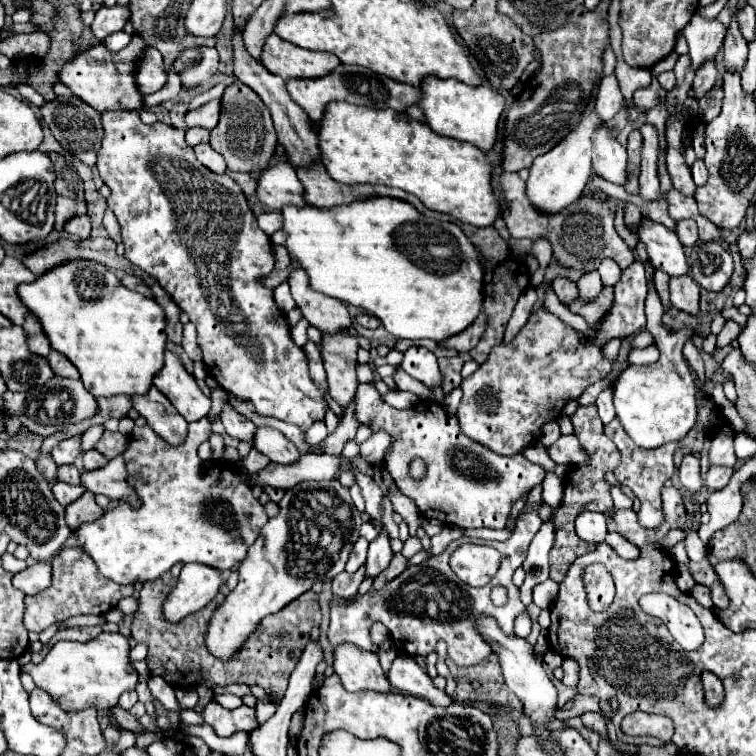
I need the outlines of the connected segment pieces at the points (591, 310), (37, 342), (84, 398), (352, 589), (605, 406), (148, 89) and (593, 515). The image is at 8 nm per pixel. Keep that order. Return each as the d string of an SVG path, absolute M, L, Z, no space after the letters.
M604 286L600 296L592 302L584 302L580 298L576 298L572 304L570 304L570 310L574 314L580 314L590 326L592 324L598 324L600 318L604 316L604 312L610 308L610 286Z
M28 314L26 316L26 320L24 320L24 332L26 332L26 340L28 340L28 348L30 348L30 352L36 352L38 356L48 356L50 354L50 342L48 342L48 338L44 336L44 332L42 332L42 328L40 328L40 324L38 324L38 320L32 316L32 314Z
M62 380L60 388L66 388L68 392L72 392L72 400L74 400L72 418L74 418L74 422L84 422L98 412L96 398L84 390L80 380Z
M360 566L354 574L340 572L340 576L336 576L336 580L332 580L332 592L340 598L350 598L358 592L362 580L364 580L364 566Z
M606 388L606 390L600 392L600 396L598 396L598 400L596 400L596 408L598 408L600 420L602 420L604 424L608 424L608 422L614 420L616 414L614 414L614 406L612 406L612 390L610 390L610 388Z
M148 46L144 56L140 56L140 64L136 66L136 84L142 94L158 92L166 84L162 54L154 46Z
M582 512L576 518L576 534L584 542L604 542L606 536L606 522L602 512Z

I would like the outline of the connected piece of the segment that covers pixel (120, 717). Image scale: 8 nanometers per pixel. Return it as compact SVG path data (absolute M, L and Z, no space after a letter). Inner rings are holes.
M116 704L116 706L110 710L110 714L116 718L116 722L118 722L124 730L130 730L130 732L134 732L134 734L142 730L142 728L140 728L140 724L138 724L138 720L136 720L128 710L124 710L122 706L118 706L118 704Z

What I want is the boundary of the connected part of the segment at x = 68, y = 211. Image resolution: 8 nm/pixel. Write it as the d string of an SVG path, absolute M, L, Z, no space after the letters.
M58 196L56 200L56 230L62 230L64 220L68 220L70 216L76 214L84 214L86 212L86 202L80 198L66 198L66 196Z

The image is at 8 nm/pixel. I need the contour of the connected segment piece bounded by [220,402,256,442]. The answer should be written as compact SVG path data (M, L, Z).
M228 402L222 406L222 414L220 414L220 420L226 428L226 432L238 440L248 440L252 442L254 438L254 432L256 432L256 426L244 418L240 412L236 412Z

